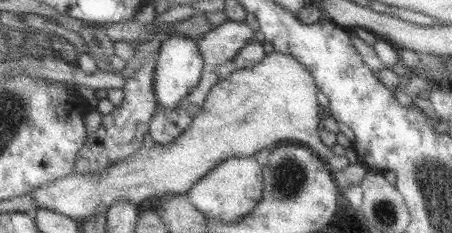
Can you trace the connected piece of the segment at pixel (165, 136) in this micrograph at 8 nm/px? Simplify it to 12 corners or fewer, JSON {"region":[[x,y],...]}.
{"region":[[183,107],[160,108],[152,137],[169,145],[193,123]]}

